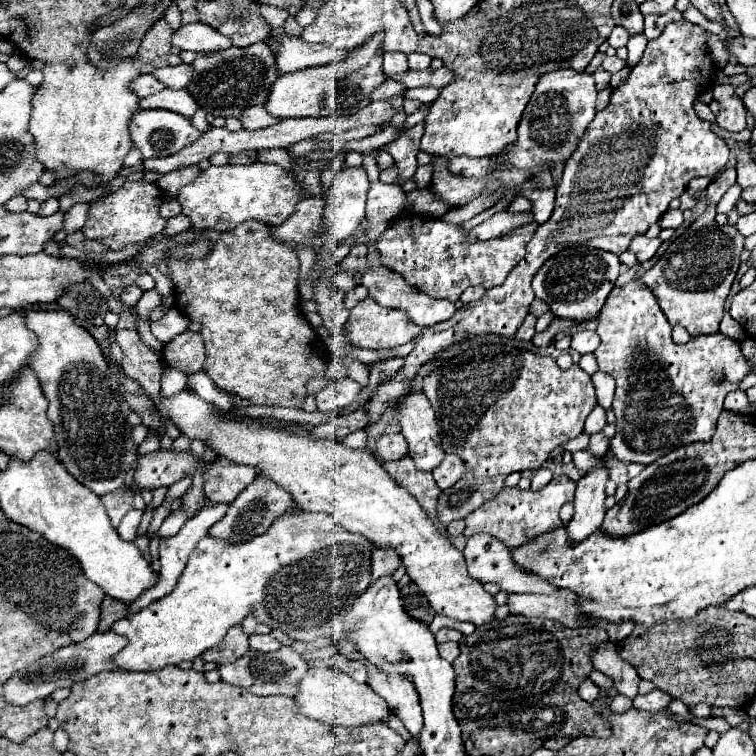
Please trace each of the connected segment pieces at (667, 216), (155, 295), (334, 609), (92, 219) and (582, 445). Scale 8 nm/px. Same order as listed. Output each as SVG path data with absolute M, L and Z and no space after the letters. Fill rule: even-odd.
M667 210L659 220L661 228L679 228L681 224L683 224L683 210Z
M155 288L149 290L149 292L145 292L145 294L141 296L141 300L137 302L137 306L135 306L135 308L137 308L137 314L143 316L143 318L149 318L149 314L161 304L161 300L163 300L163 298L161 298L161 294L159 294Z
M293 512L281 516L265 534L239 544L203 536L191 552L187 568L169 596L113 624L113 632L129 638L129 646L117 654L115 664L123 670L151 672L183 660L195 660L205 650L217 646L225 638L227 630L241 624L247 614L253 614L259 622L271 628L281 628L293 640L313 642L317 638L327 638L331 644L341 644L349 634L343 626L341 610L351 606L353 600L373 582L371 550L373 546L363 534L343 532L341 526L329 518L329 514L315 512Z
M125 182L117 192L101 196L95 202L91 202L83 234L89 240L97 240L111 250L121 250L127 244L145 242L155 234L163 232L165 228L167 220L161 218L159 214L161 202L163 202L163 192L159 190L159 186L149 182Z
M583 432L579 436L561 444L561 447L564 448L565 451L569 451L571 453L578 450L586 450L589 445L590 436Z

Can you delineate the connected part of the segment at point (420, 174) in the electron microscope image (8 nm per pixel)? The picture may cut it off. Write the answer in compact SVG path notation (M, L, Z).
M427 164L427 166L419 166L419 168L417 168L417 174L413 176L413 180L423 188L425 184L431 182L431 176L433 176L433 168Z

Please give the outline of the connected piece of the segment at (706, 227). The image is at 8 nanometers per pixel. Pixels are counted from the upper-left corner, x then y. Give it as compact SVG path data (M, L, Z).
M735 168L719 172L705 190L711 206L685 230L683 236L671 242L669 250L657 260L655 266L641 276L641 282L655 290L659 306L665 312L669 324L683 324L691 336L719 332L719 322L725 314L725 298L739 268L745 236L741 236L739 230L729 224L719 226L715 222L715 204L733 184Z

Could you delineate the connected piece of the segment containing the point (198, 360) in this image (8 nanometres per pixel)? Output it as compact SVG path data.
M185 330L177 334L173 340L169 340L163 348L163 360L169 366L181 368L185 374L193 374L197 370L203 370L205 360L205 346L199 332Z

